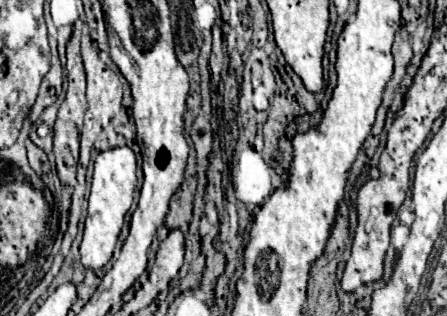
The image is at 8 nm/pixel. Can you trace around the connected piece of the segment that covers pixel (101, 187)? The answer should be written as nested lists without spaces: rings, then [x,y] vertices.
[[[112,148],[102,154],[98,154],[94,162],[94,180],[92,180],[92,192],[88,200],[88,218],[84,226],[84,238],[80,246],[82,264],[86,268],[98,270],[102,268],[114,252],[116,240],[120,236],[120,230],[124,226],[124,216],[132,206],[132,196],[136,190],[136,154],[132,148]]]

